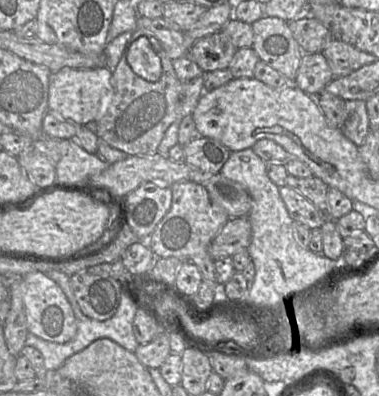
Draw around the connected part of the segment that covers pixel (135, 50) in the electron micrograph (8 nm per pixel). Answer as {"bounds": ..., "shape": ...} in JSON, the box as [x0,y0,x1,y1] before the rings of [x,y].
{"bounds":[125,36,162,82],"shape":[[[147,36],[132,40],[125,53],[132,71],[149,82],[156,82],[162,74],[161,59],[153,49]]]}

